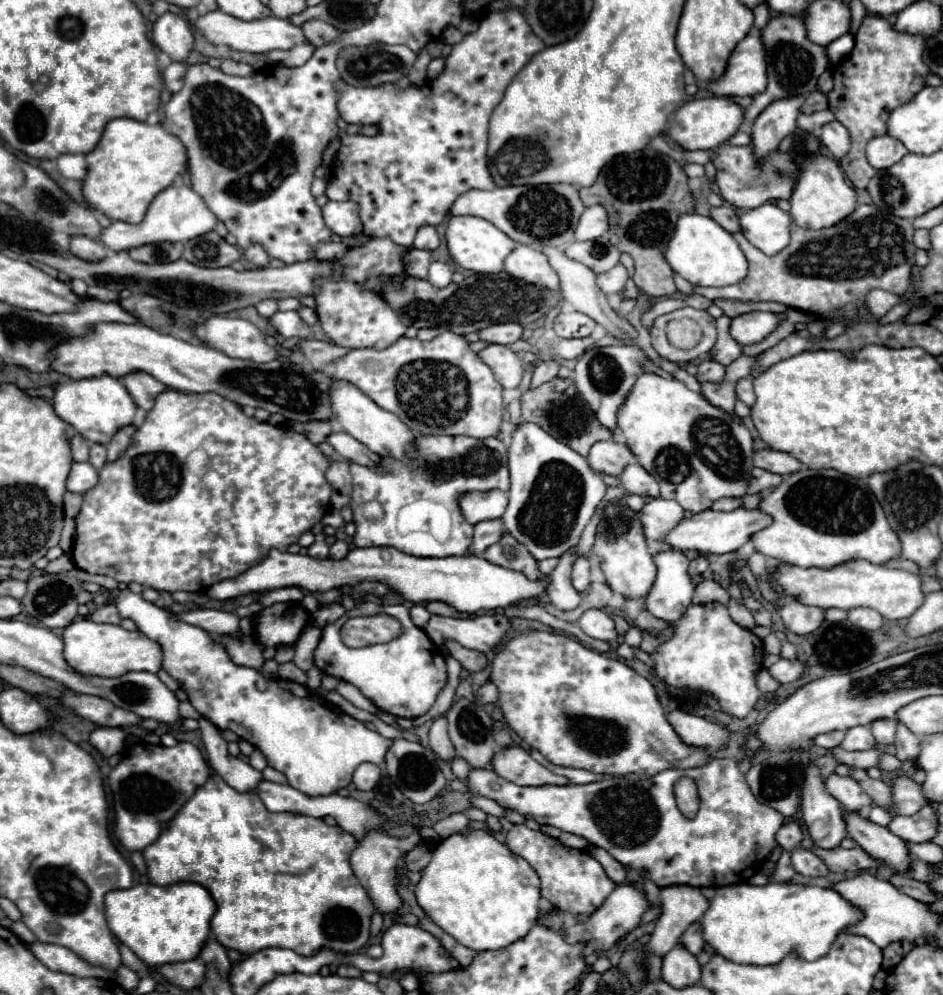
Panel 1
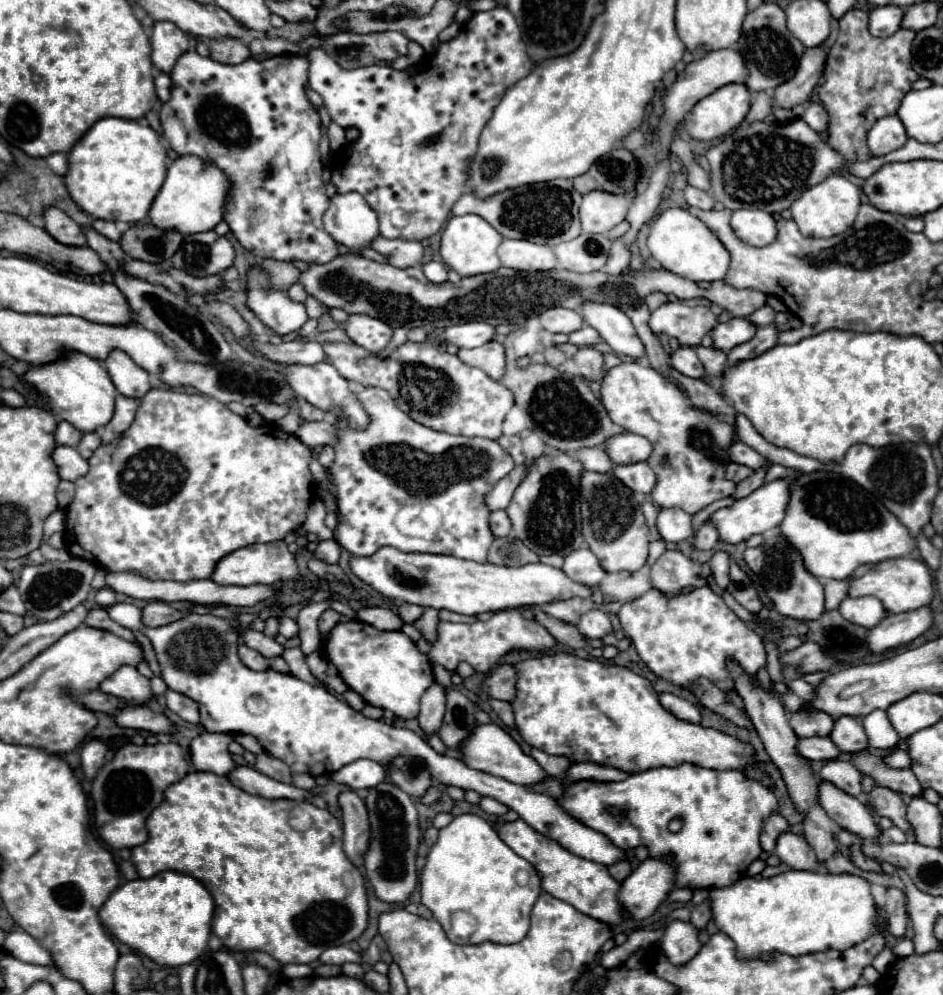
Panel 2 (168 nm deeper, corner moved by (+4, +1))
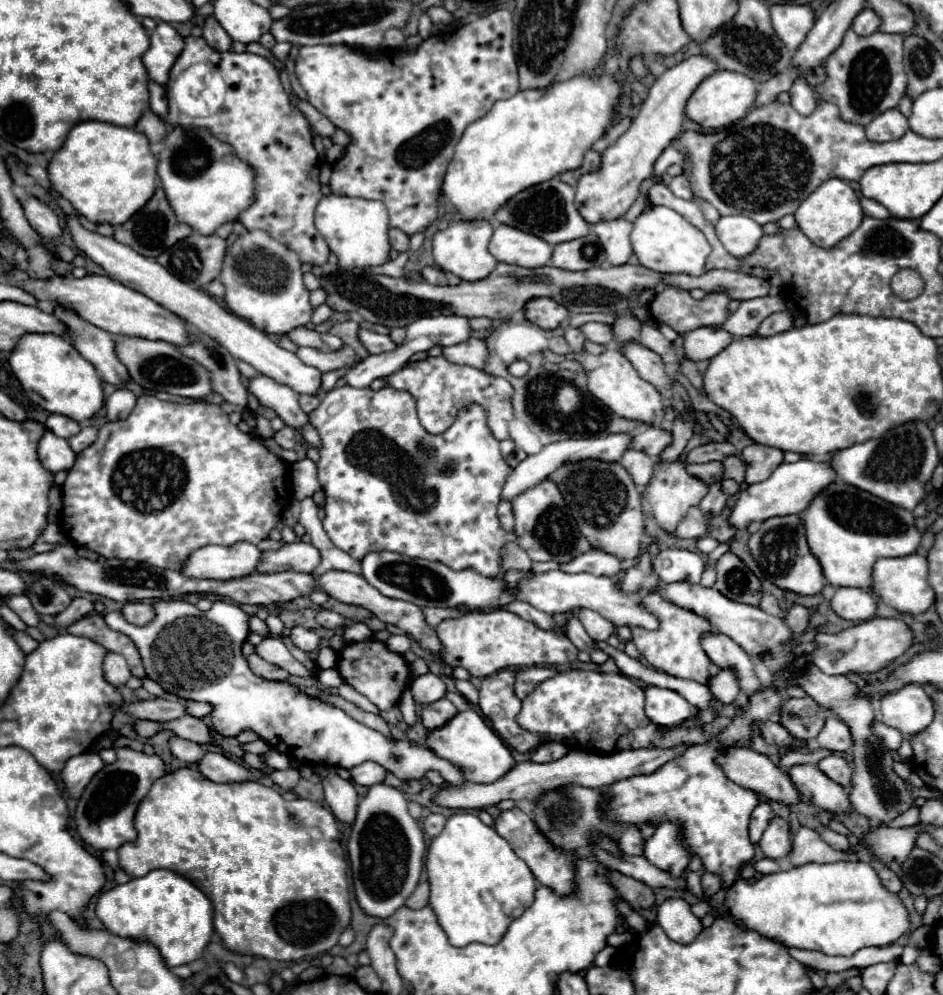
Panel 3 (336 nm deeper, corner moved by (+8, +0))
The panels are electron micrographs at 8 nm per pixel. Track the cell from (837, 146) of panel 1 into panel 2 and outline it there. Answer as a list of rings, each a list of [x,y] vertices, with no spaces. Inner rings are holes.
[[[810,102],[806,112],[806,116],[802,116],[802,120],[806,120],[806,124],[816,130],[818,134],[828,130],[828,112],[824,110],[824,106],[820,102]]]

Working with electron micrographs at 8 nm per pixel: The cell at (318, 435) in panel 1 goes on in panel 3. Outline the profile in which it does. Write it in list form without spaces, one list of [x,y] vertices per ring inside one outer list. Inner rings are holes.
[[[300,395],[298,401],[300,401],[302,411],[304,411],[304,413],[310,413],[310,411],[314,411],[314,409],[318,407],[320,397],[318,397],[318,395]]]

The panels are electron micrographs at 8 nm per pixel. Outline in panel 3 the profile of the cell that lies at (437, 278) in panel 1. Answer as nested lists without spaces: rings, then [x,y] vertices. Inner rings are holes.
[[[426,267],[426,269],[422,269],[422,275],[424,275],[424,279],[426,279],[428,283],[432,283],[432,285],[446,285],[446,283],[448,283],[444,271],[438,269],[438,267]]]

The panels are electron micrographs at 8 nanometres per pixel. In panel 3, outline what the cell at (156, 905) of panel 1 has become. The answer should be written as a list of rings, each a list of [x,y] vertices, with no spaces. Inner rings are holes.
[[[168,869],[150,871],[144,877],[100,893],[96,915],[114,935],[154,943],[168,967],[186,965],[200,959],[210,935],[214,933],[210,899],[188,879]]]

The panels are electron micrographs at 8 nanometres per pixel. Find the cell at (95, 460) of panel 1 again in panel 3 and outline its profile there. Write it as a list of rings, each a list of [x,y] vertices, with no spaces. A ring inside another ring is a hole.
[[[84,425],[78,435],[74,435],[74,437],[68,439],[72,451],[74,451],[74,453],[80,453],[80,451],[84,451],[88,445],[92,445],[94,439],[96,439],[96,431],[98,431],[98,429],[92,427],[92,425]]]

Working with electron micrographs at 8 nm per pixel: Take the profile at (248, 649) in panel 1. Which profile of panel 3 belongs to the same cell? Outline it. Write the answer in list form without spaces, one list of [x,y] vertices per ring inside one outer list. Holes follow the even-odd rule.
[[[252,653],[252,655],[248,657],[248,665],[250,665],[252,673],[258,675],[258,677],[262,677],[262,679],[268,679],[268,681],[286,681],[286,679],[288,679],[288,673],[286,673],[284,669],[280,669],[280,667],[276,667],[276,665],[268,663],[268,661],[264,661],[264,659],[262,659],[260,655],[256,655],[256,653]]]

